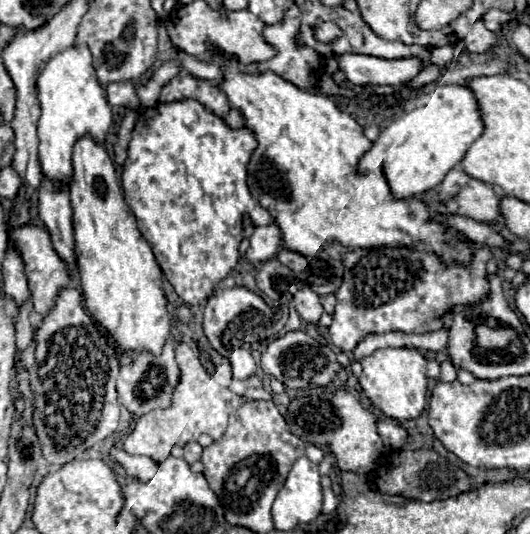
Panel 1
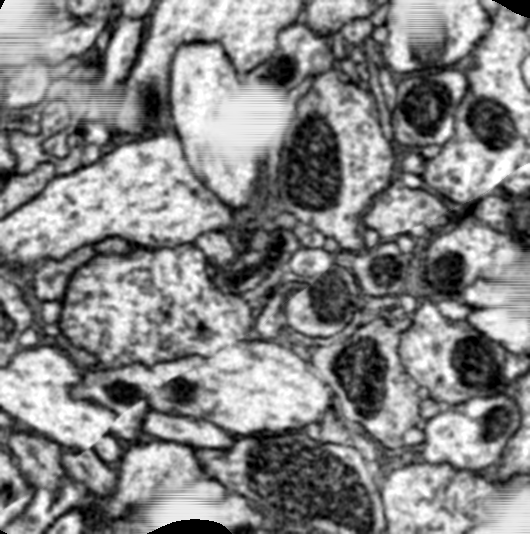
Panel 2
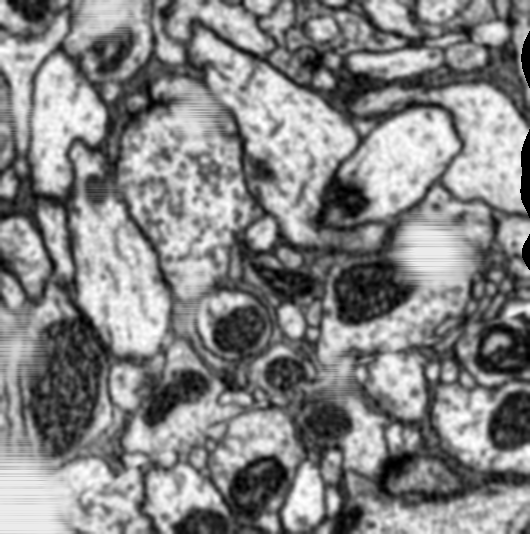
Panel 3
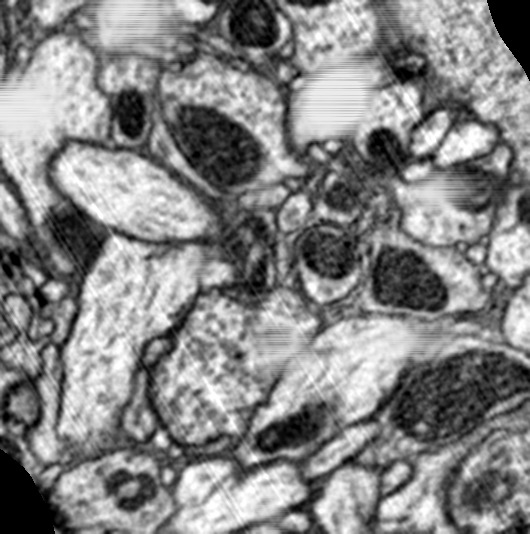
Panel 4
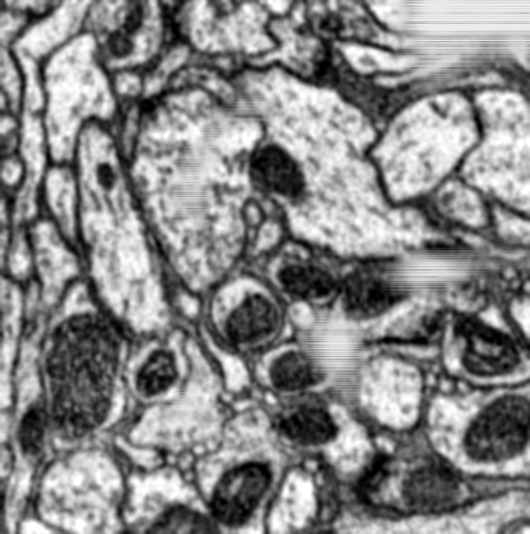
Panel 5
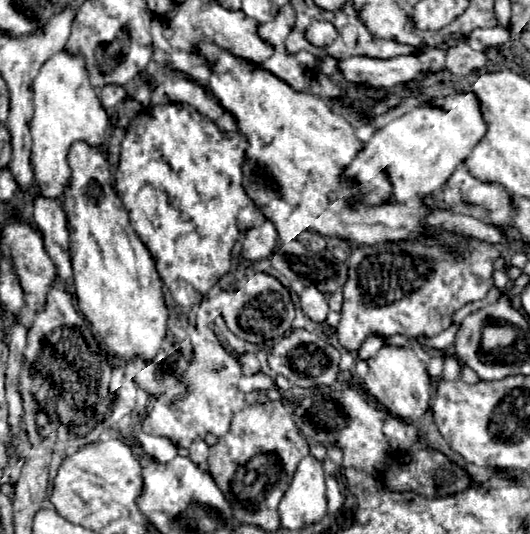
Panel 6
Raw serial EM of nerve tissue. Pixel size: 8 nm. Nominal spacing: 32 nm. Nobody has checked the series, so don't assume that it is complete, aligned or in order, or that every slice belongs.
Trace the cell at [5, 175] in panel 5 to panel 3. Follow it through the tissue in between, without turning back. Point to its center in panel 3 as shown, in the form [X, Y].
[8, 187]

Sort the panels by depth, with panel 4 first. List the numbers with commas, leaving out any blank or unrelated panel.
4, 2, 3, 6, 1, 5

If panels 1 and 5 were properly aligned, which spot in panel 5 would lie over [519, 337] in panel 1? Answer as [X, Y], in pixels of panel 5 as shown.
[513, 347]

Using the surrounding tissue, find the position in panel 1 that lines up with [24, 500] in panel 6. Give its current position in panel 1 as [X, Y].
[7, 520]

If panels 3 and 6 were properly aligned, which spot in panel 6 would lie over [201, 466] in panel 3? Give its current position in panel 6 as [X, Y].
[201, 461]

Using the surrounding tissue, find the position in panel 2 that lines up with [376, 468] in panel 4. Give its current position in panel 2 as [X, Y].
[201, 473]

